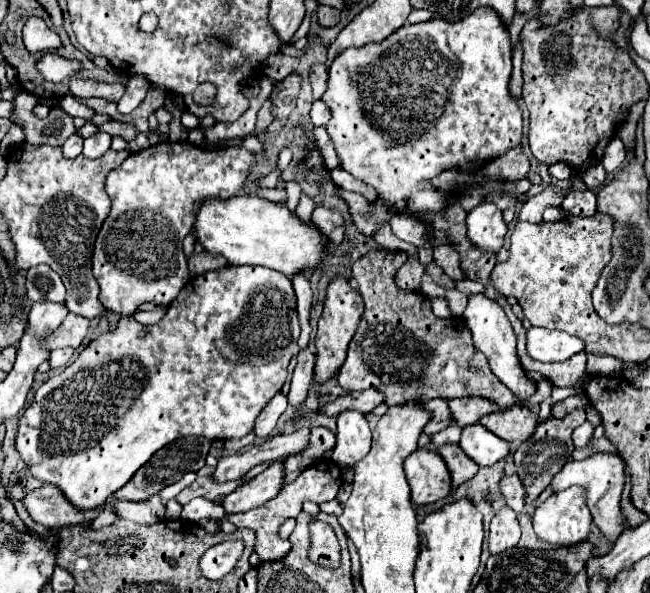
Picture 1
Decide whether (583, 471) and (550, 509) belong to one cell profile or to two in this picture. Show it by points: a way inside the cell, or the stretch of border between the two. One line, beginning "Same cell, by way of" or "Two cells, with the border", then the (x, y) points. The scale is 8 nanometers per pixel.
Two cells, with the border (552, 493), (561, 492), (561, 490), (566, 490), (571, 486), (580, 486), (585, 491), (586, 503), (591, 511), (594, 523)

